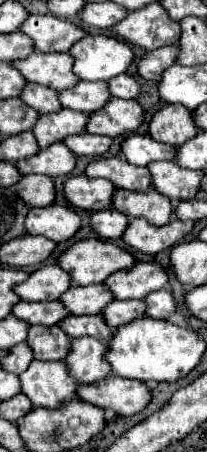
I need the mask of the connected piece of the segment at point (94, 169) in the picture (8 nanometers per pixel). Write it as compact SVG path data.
M117 156L89 162L85 174L87 178L105 178L109 182L115 182L117 188L133 192L147 192L151 188L151 174L147 174L147 168L131 166Z

